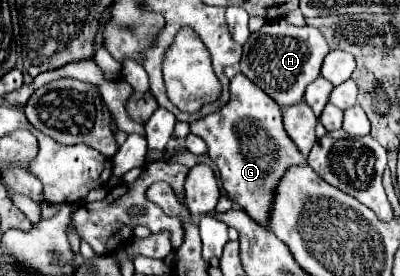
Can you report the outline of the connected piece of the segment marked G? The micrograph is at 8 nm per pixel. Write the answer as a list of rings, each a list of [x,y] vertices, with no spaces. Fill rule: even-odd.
[[[244,75],[230,81],[230,101],[214,115],[190,123],[194,135],[200,135],[208,145],[210,159],[218,165],[222,185],[228,197],[238,203],[254,221],[270,225],[270,211],[276,183],[288,167],[306,165],[306,157],[294,147],[294,141],[282,127],[282,111],[260,87],[248,83]],[[250,119],[250,121],[244,121]]]

